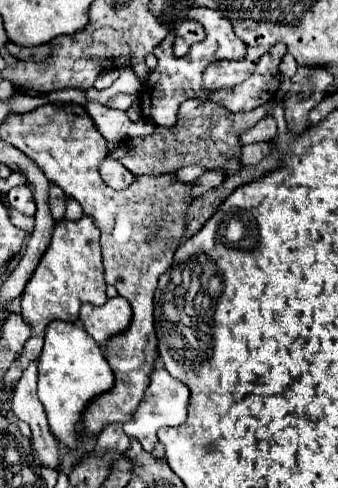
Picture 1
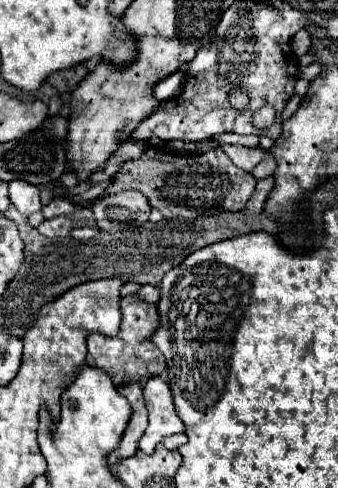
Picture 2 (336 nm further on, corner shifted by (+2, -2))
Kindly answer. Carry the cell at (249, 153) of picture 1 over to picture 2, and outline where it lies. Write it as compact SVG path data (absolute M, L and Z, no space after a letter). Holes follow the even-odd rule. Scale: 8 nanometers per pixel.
M265 153L265 157L261 159L261 163L259 163L251 173L253 173L255 179L263 179L263 177L273 175L273 173L275 173L275 167L277 167L277 163L275 163L273 155L271 155L271 153Z

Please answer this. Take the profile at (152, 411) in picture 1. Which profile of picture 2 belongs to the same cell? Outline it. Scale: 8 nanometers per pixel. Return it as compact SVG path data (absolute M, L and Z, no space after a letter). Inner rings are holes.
M151 377L143 387L143 397L149 411L149 427L139 441L139 449L143 453L153 453L155 445L161 443L163 437L181 433L185 425L175 413L171 389L165 381L161 381L159 377Z

